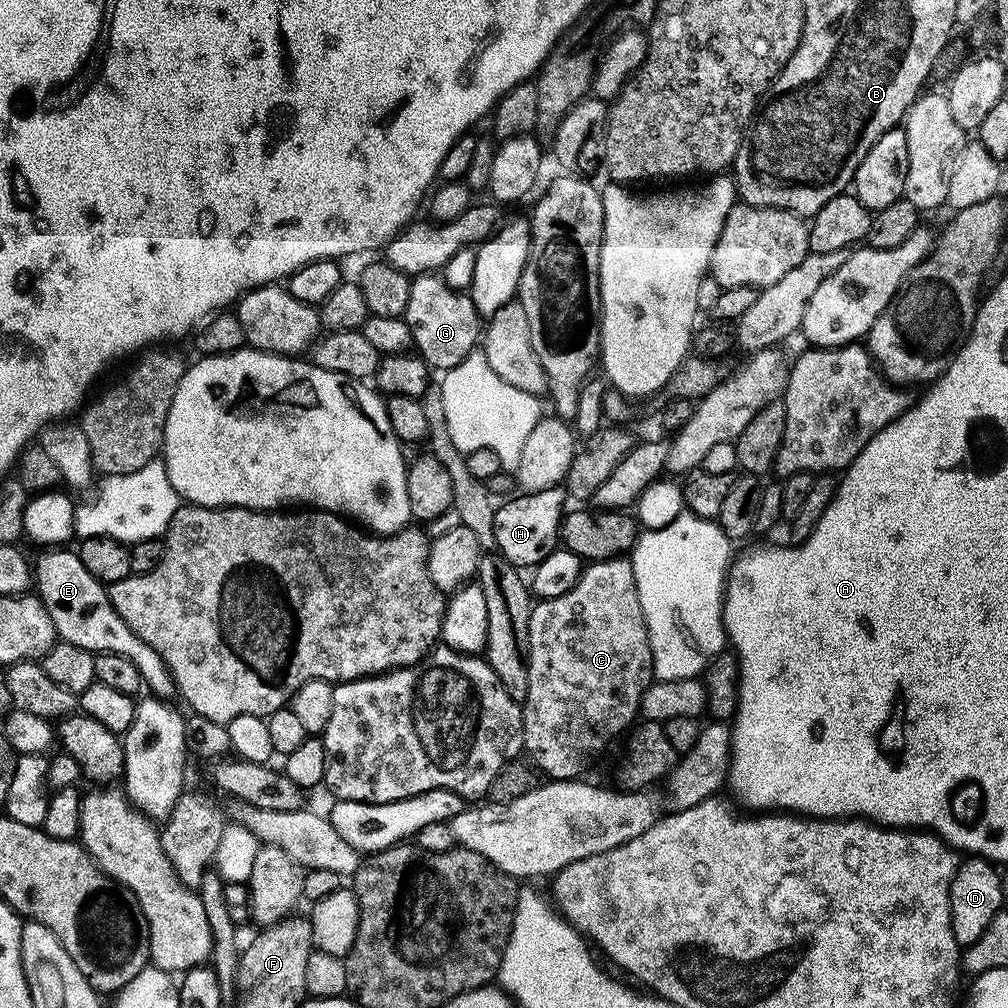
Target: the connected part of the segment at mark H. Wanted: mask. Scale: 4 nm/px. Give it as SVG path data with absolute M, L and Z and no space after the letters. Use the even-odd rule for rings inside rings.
M553 486L519 495L495 509L494 537L497 542L495 551L509 560L515 568L531 570L558 546L561 539L560 523L566 513L564 507L566 492L563 487Z

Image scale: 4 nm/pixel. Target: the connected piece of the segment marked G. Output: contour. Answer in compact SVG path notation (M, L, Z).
M425 274L411 277L410 300L403 319L412 335L415 355L437 373L449 372L472 352L482 340L482 317L467 291L456 292L446 286L443 275Z

